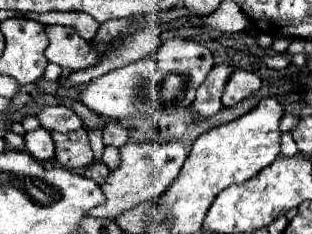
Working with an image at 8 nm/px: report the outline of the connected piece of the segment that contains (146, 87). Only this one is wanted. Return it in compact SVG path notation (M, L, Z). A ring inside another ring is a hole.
M169 37L165 43L159 45L159 49L155 51L155 59L139 59L135 63L129 63L127 67L115 69L103 77L93 79L87 89L83 89L81 99L83 103L103 115L105 119L123 119L123 117L133 117L137 113L147 113L147 111L155 111L161 107L159 103L159 89L165 81L167 75L181 75L185 81L185 95L179 101L181 107L189 107L195 99L195 91L197 87L205 81L207 73L213 67L213 55L207 47L203 47L197 41L191 39L181 39L181 37Z

